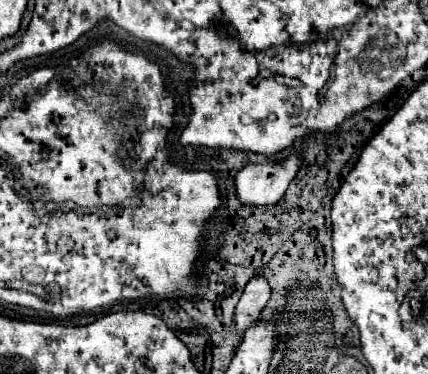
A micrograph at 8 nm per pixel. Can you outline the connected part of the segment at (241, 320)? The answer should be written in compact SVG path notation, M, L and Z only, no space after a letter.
M253 277L247 283L247 287L245 287L245 291L237 303L237 309L235 309L237 331L247 329L249 325L253 325L259 319L261 309L269 301L269 293L271 293L271 287L263 277Z

